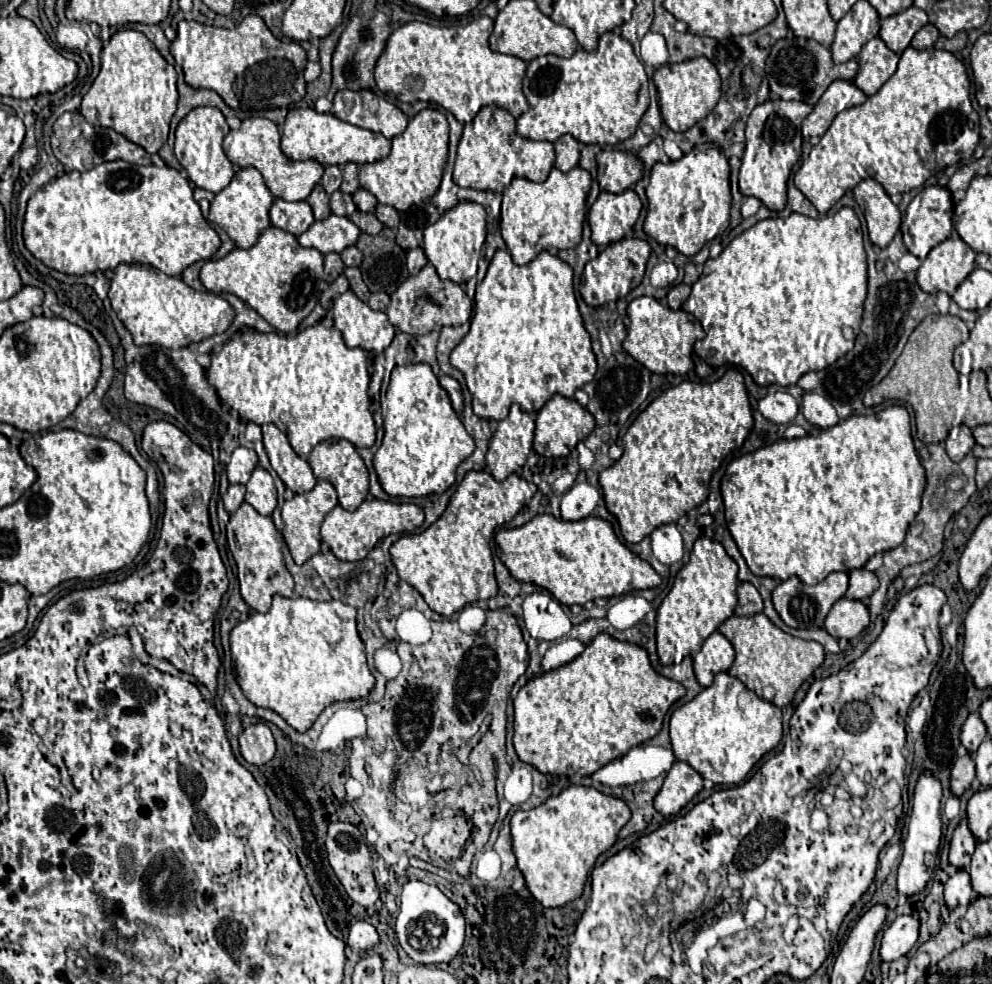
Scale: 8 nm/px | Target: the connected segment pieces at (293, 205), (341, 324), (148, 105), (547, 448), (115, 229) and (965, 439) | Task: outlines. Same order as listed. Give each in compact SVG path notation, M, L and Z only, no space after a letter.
M277 198L271 206L271 224L293 236L301 236L313 222L313 210L305 200L287 202Z
M351 290L335 300L333 320L349 348L383 352L395 336L395 328L389 324L387 314L371 310Z
M119 30L111 36L109 44L101 52L101 72L95 78L89 92L83 96L81 114L89 124L113 128L119 134L123 134L127 140L131 140L133 144L139 144L141 148L145 148L147 154L155 154L167 142L169 122L177 108L175 80L177 80L175 68L159 54L159 50L153 46L153 42L147 40L147 36L143 32Z
M555 394L541 410L537 416L537 428L535 428L535 450L541 452L541 456L567 456L577 442L585 440L593 428L595 428L595 418L587 412L585 406L581 406L575 398L565 398L561 394Z
M123 160L99 164L87 172L69 172L41 186L27 204L23 222L23 240L29 252L49 268L65 274L91 274L95 270L113 270L117 264L145 264L169 276L181 272L199 260L209 260L221 246L217 232L203 218L193 200L193 188L179 170L169 166L137 166Z
M965 424L953 428L945 440L945 450L953 462L959 462L963 456L967 456L973 446L975 446L975 438Z

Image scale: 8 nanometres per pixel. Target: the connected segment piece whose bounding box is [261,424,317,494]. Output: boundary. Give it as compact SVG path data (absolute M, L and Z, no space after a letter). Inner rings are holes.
M263 424L261 428L263 444L277 476L295 494L309 492L317 484L317 478L313 476L309 462L291 448L287 436L275 424Z

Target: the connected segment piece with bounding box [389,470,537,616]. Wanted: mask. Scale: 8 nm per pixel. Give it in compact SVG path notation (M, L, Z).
M487 470L467 472L437 522L419 534L401 536L391 546L389 554L399 578L411 584L429 608L441 616L451 616L463 610L465 604L493 598L497 580L489 542L495 530L509 522L535 492L537 486L517 474L499 482Z

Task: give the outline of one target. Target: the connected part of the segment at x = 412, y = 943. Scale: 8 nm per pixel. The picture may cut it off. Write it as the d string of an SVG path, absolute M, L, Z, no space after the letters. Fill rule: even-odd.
M413 880L403 886L395 934L401 948L419 964L437 964L453 960L465 940L465 920L455 902L451 902L437 886Z

